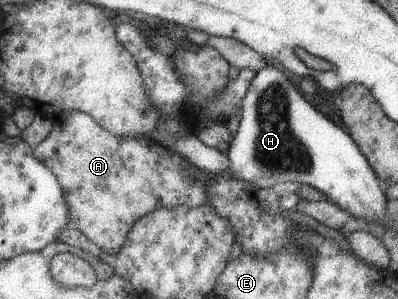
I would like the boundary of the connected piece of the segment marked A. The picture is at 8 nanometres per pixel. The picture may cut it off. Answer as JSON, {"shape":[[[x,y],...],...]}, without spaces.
{"shape":[[[82,112],[51,113],[51,130],[33,148],[35,158],[43,162],[57,176],[64,190],[65,202],[69,206],[69,221],[72,227],[85,234],[98,249],[116,255],[125,245],[129,232],[137,219],[162,207],[200,207],[206,204],[208,177],[190,165],[186,158],[152,143],[148,137],[118,137],[108,133],[94,121],[93,117]]]}

